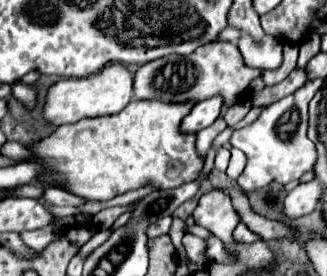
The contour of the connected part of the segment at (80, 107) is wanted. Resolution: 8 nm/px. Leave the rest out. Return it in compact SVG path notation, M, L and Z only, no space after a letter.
M107 64L101 72L85 78L65 78L53 84L47 92L47 104L43 110L45 120L55 126L73 124L83 118L97 118L121 112L133 96L133 76L123 64Z

